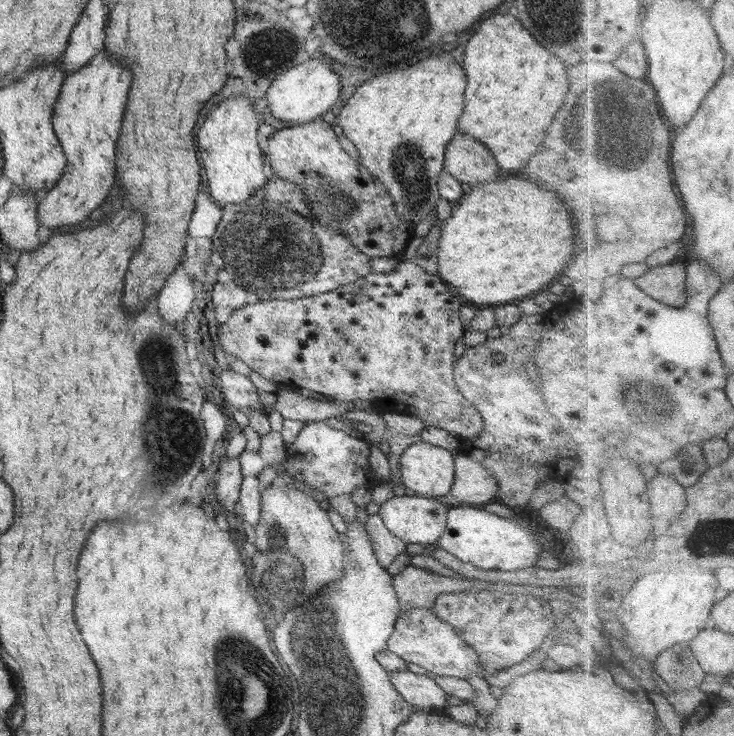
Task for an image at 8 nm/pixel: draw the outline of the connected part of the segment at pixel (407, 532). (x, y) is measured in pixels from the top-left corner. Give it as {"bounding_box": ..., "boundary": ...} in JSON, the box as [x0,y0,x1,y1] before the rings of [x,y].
{"bounding_box":[379,496,447,544],"boundary":[[[395,496],[380,505],[379,515],[386,528],[400,540],[414,544],[435,544],[447,525],[447,502],[418,496]]]}

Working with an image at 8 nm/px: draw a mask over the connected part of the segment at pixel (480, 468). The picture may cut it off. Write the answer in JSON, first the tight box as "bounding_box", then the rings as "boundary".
{"bounding_box":[450,453,498,505],"boundary":[[[464,453],[456,454],[454,462],[454,484],[450,490],[452,498],[463,505],[492,503],[498,494],[498,481],[492,471]]]}

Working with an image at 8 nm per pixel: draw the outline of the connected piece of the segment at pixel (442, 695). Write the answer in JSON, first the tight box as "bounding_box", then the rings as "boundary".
{"bounding_box":[389,671,448,712],"boundary":[[[410,671],[392,672],[389,673],[391,684],[396,689],[396,692],[400,693],[400,696],[404,698],[406,702],[413,704],[417,710],[428,712],[441,712],[448,705],[448,693],[428,675],[419,676]]]}

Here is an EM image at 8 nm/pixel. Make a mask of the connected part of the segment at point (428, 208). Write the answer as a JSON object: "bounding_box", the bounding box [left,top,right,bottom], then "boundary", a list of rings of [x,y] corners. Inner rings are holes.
{"bounding_box":[339,56,466,230],"boundary":[[[430,56],[415,64],[397,66],[394,70],[382,72],[356,88],[356,92],[341,109],[339,124],[344,135],[350,139],[360,152],[361,165],[368,169],[368,174],[376,177],[396,203],[396,213],[402,217],[412,230],[421,220],[428,218],[435,211],[440,200],[437,181],[445,170],[444,154],[446,146],[458,129],[460,115],[465,104],[464,88],[466,74],[464,68],[454,60],[442,60],[444,56]]]}

